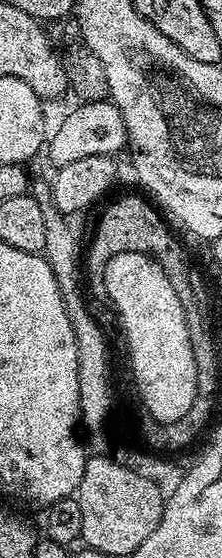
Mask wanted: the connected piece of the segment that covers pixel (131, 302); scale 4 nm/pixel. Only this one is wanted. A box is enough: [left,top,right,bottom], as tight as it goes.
[103,249,201,424]

